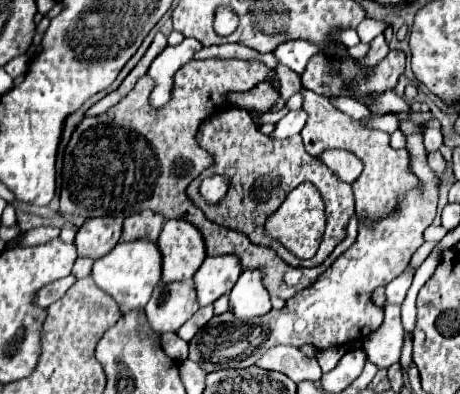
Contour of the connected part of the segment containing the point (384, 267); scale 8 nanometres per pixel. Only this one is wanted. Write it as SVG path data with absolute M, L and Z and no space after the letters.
M385 90L375 100L363 100L373 114L395 114L399 130L407 138L407 152L411 172L419 180L419 188L399 196L397 208L377 222L361 222L357 240L309 286L287 300L285 308L271 310L265 316L237 320L231 312L213 316L199 334L189 342L189 360L197 362L203 370L215 372L223 368L249 368L271 346L303 346L311 344L317 350L347 344L349 340L363 340L375 332L383 322L383 308L371 302L371 294L377 286L389 284L411 262L415 250L425 242L423 232L433 222L439 202L439 180L427 166L427 152L423 146L423 126L413 122L409 104L393 90Z

